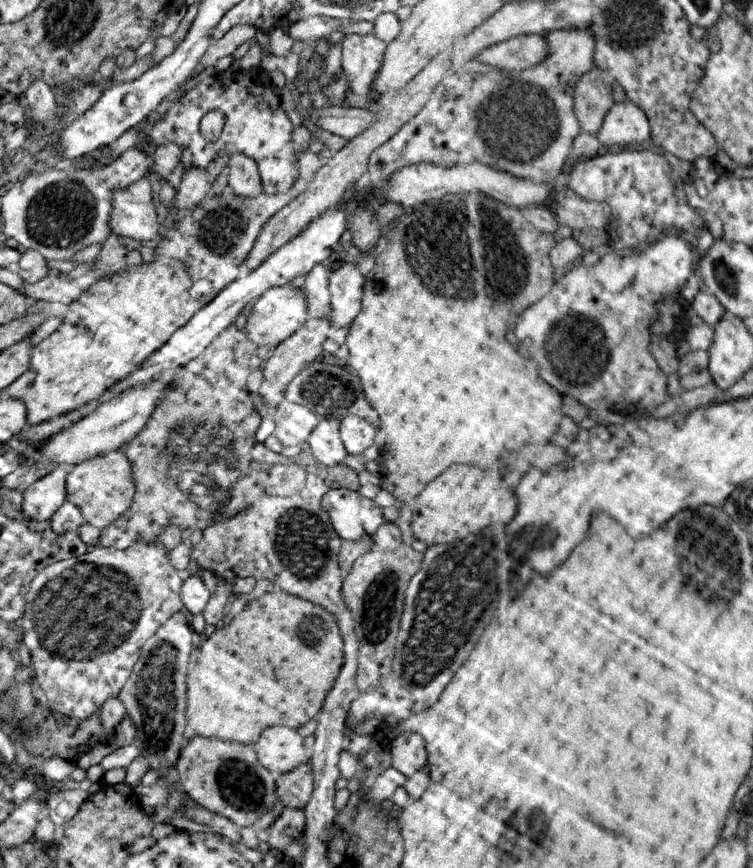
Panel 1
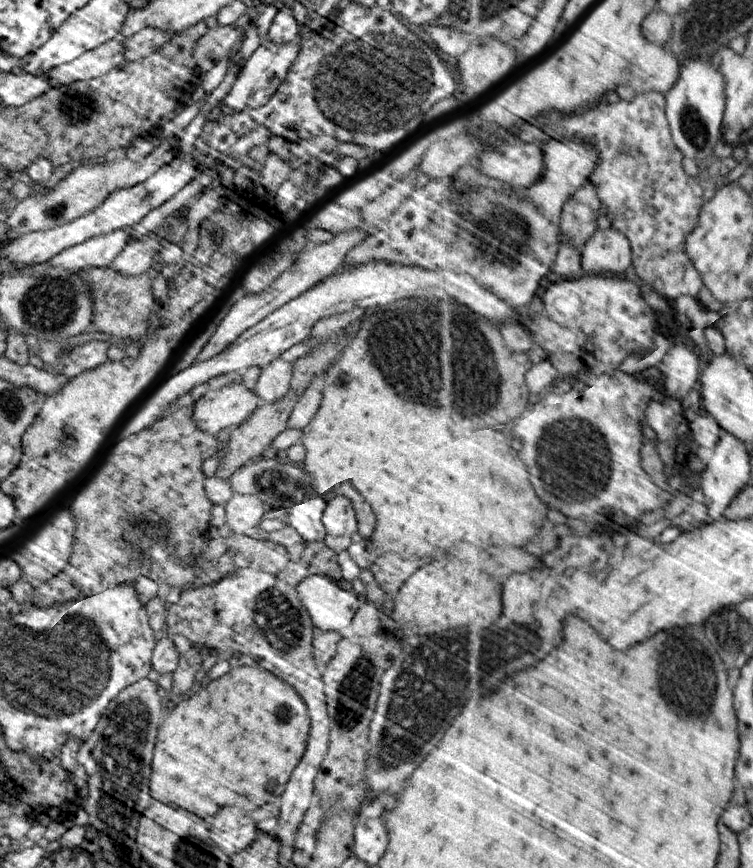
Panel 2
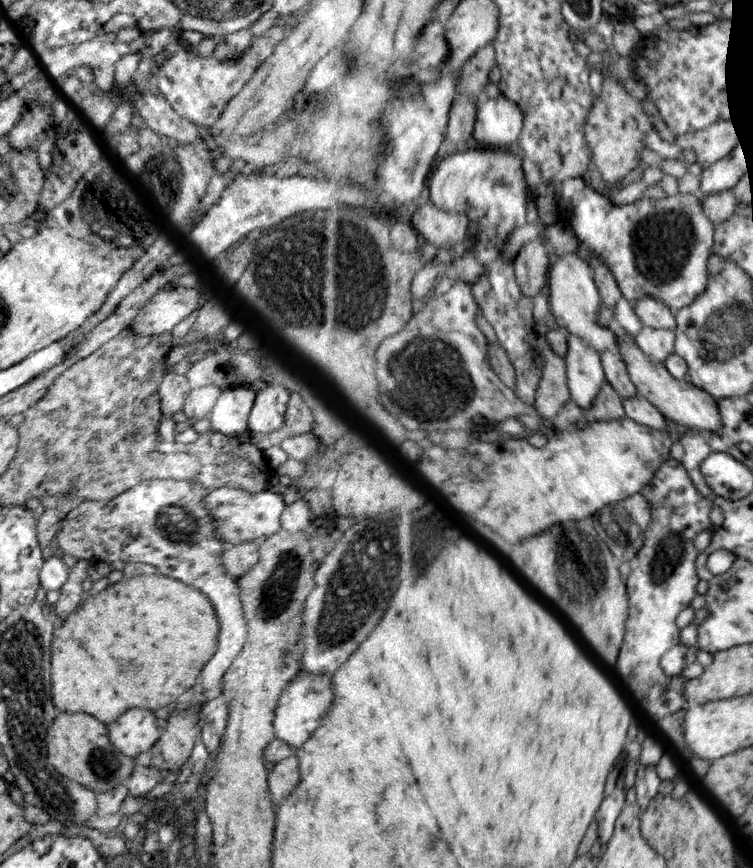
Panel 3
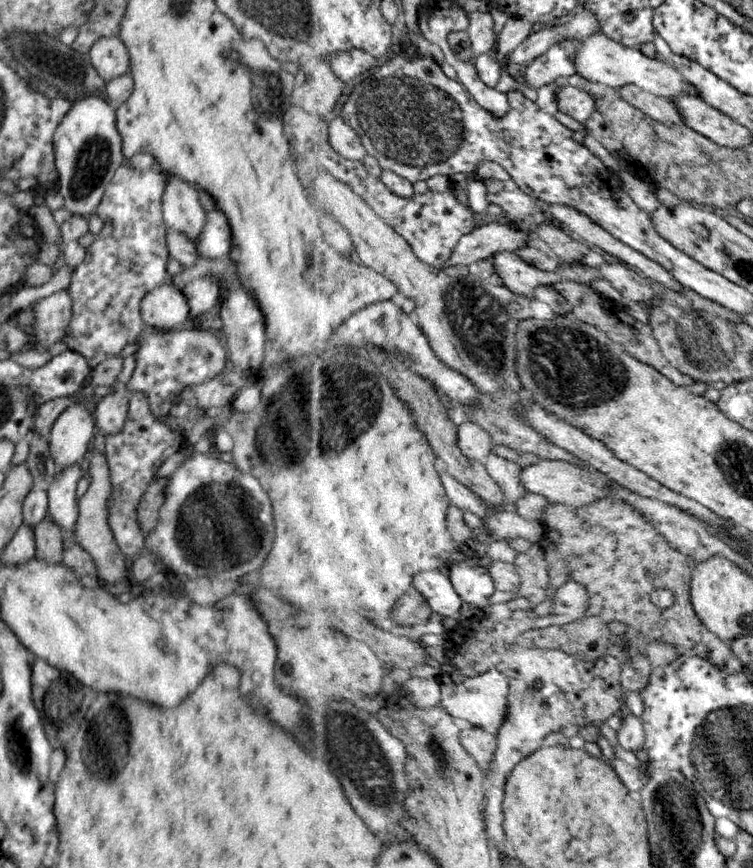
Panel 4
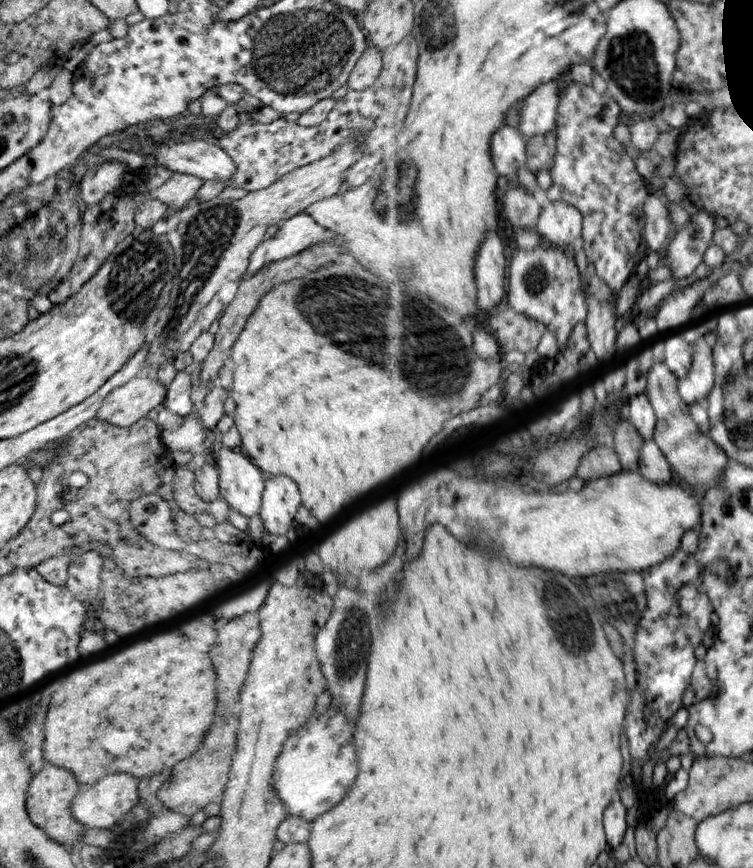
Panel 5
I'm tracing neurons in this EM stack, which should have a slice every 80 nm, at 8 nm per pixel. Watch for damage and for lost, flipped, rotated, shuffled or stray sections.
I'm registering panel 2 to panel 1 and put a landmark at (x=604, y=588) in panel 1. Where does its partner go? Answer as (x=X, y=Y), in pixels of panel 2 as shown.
(x=575, y=701)

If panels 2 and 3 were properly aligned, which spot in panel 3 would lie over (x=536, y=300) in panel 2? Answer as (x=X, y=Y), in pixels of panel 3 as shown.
(x=424, y=189)

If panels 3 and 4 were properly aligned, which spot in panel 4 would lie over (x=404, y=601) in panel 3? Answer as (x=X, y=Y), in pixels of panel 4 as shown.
(x=324, y=779)

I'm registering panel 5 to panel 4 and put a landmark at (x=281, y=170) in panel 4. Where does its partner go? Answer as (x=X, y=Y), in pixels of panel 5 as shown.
(x=423, y=97)

